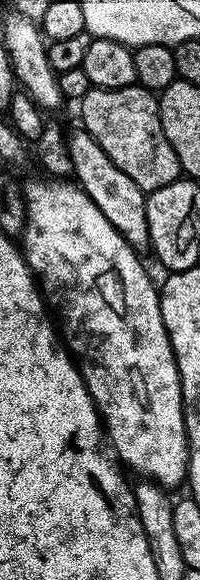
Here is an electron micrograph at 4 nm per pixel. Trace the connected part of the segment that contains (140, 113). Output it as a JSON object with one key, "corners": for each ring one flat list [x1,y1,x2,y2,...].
{"corners":[[92,88,78,101,83,131,89,132,106,150,110,162,122,170,145,194,181,179,182,169,174,146,166,138,160,121,160,102,147,88]]}

